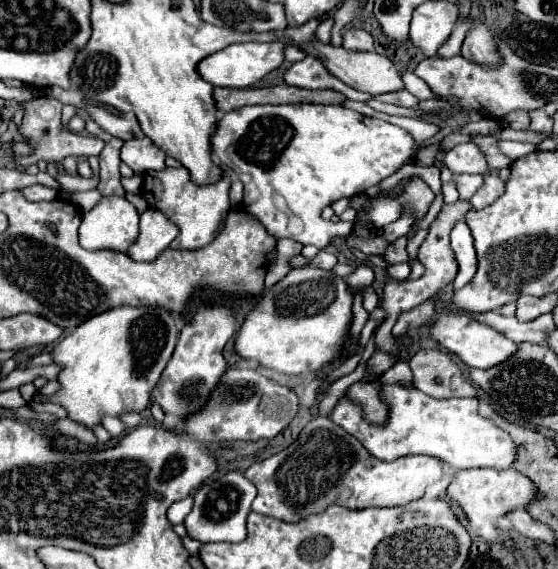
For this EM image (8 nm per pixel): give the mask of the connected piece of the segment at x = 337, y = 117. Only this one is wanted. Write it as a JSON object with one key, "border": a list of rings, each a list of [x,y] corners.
{"border":[[[301,103],[241,107],[225,113],[213,135],[215,157],[219,157],[221,165],[235,171],[245,187],[243,209],[257,217],[273,237],[289,237],[303,245],[315,245],[317,249],[325,249],[336,236],[346,237],[353,228],[351,222],[334,223],[323,219],[323,207],[337,199],[359,195],[371,185],[377,185],[415,157],[413,147],[413,139],[405,133],[405,129],[381,119],[363,117],[343,105],[327,107]]]}

